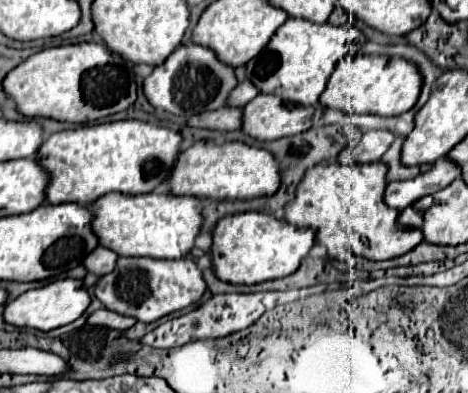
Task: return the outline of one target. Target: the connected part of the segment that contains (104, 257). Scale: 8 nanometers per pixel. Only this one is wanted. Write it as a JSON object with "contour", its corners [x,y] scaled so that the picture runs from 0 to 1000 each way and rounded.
{"contour":[[[209,628],[209,639],[197,639],[197,649],[188,649],[188,659],[179,659],[179,674],[192,695],[231,700],[235,690],[248,684],[248,664],[252,664],[252,644],[244,644],[239,634],[226,634],[226,628]]]}

